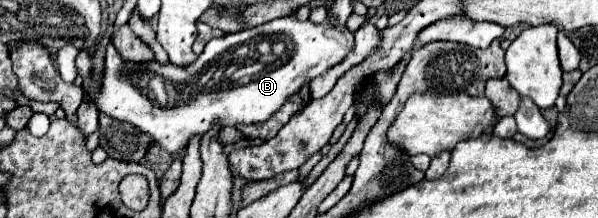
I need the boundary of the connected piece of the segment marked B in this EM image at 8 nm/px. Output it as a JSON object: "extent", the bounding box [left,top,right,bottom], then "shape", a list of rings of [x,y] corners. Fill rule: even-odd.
{"extent":[94,17,354,153],"shape":[[[290,17],[274,19],[258,27],[250,27],[238,33],[212,39],[198,55],[198,59],[186,67],[174,67],[174,65],[164,67],[154,61],[148,65],[126,63],[120,59],[114,45],[108,43],[104,81],[94,103],[98,111],[106,113],[108,117],[130,123],[132,127],[150,135],[164,151],[180,153],[194,135],[210,131],[214,123],[226,127],[226,125],[254,125],[268,121],[296,91],[302,89],[304,83],[330,71],[334,65],[344,61],[352,49],[354,49],[354,37],[346,27],[334,27],[330,23],[316,25],[312,21],[296,21]],[[262,41],[268,41],[272,45],[270,55],[258,53],[258,43]]]}

